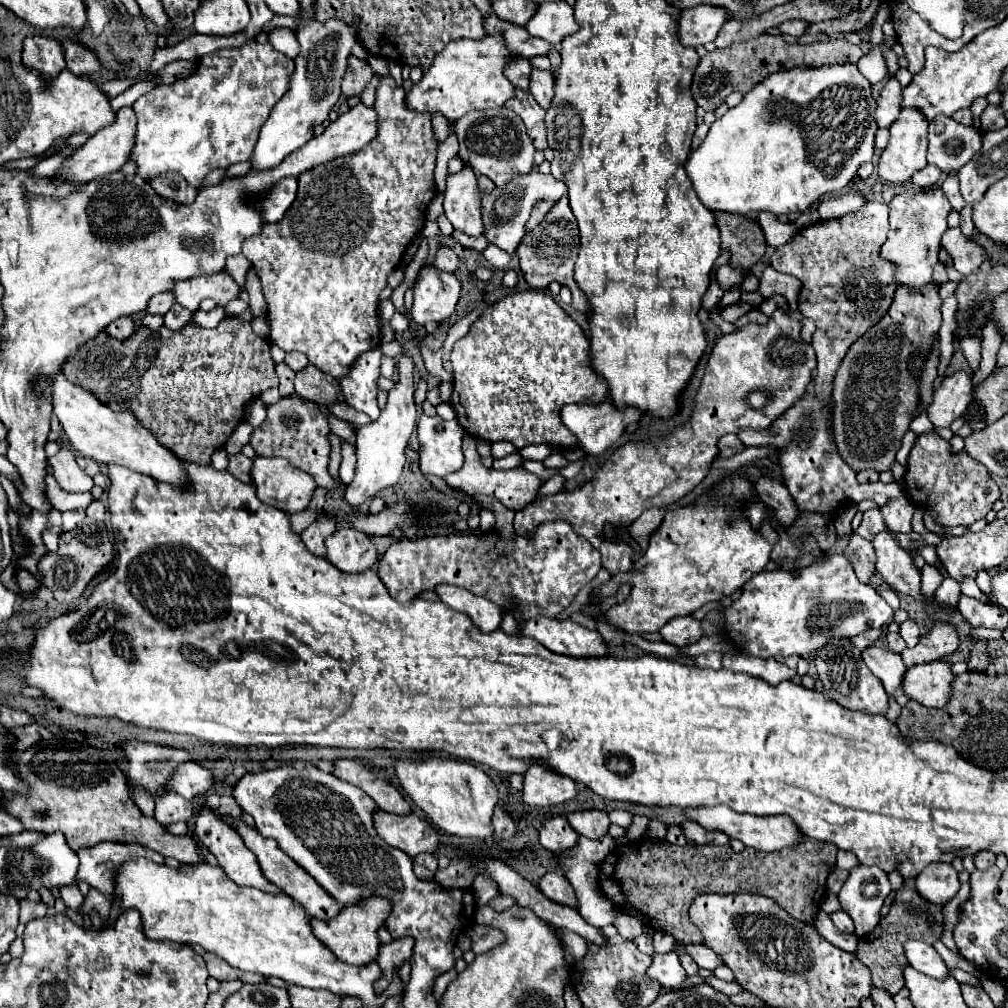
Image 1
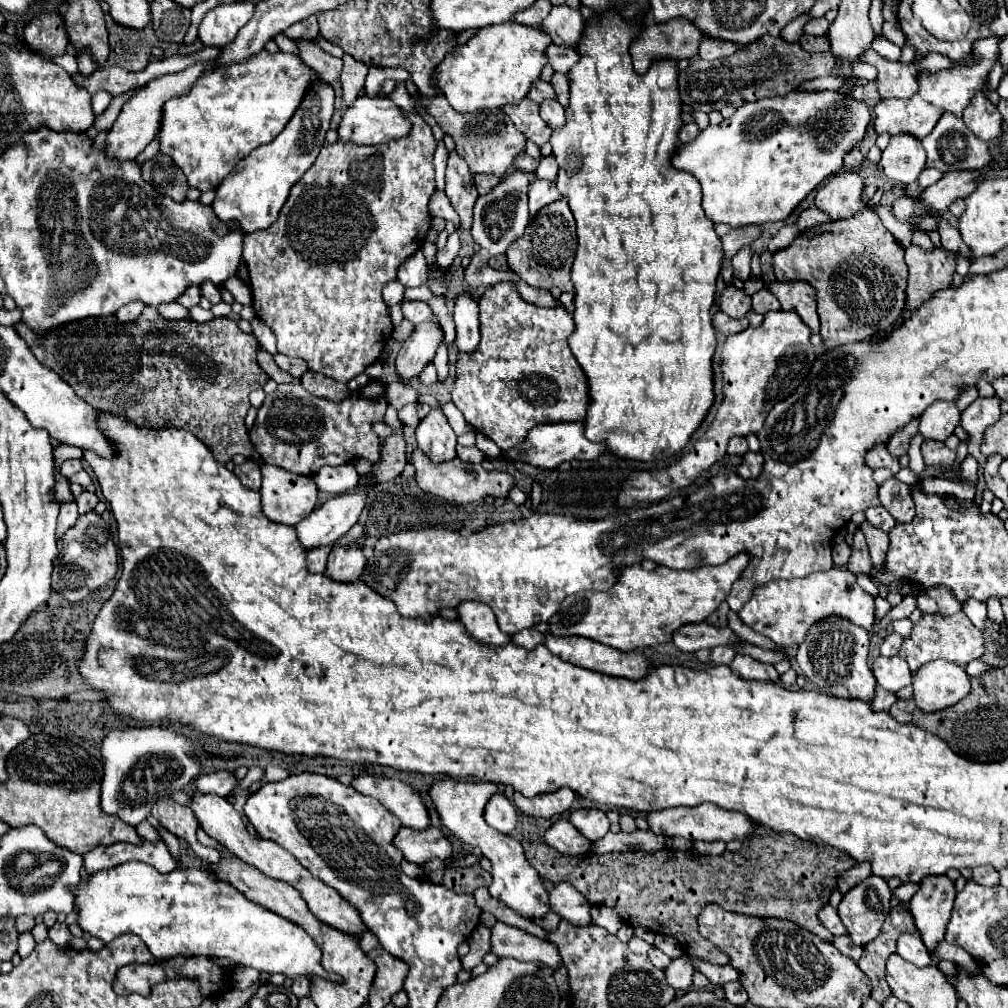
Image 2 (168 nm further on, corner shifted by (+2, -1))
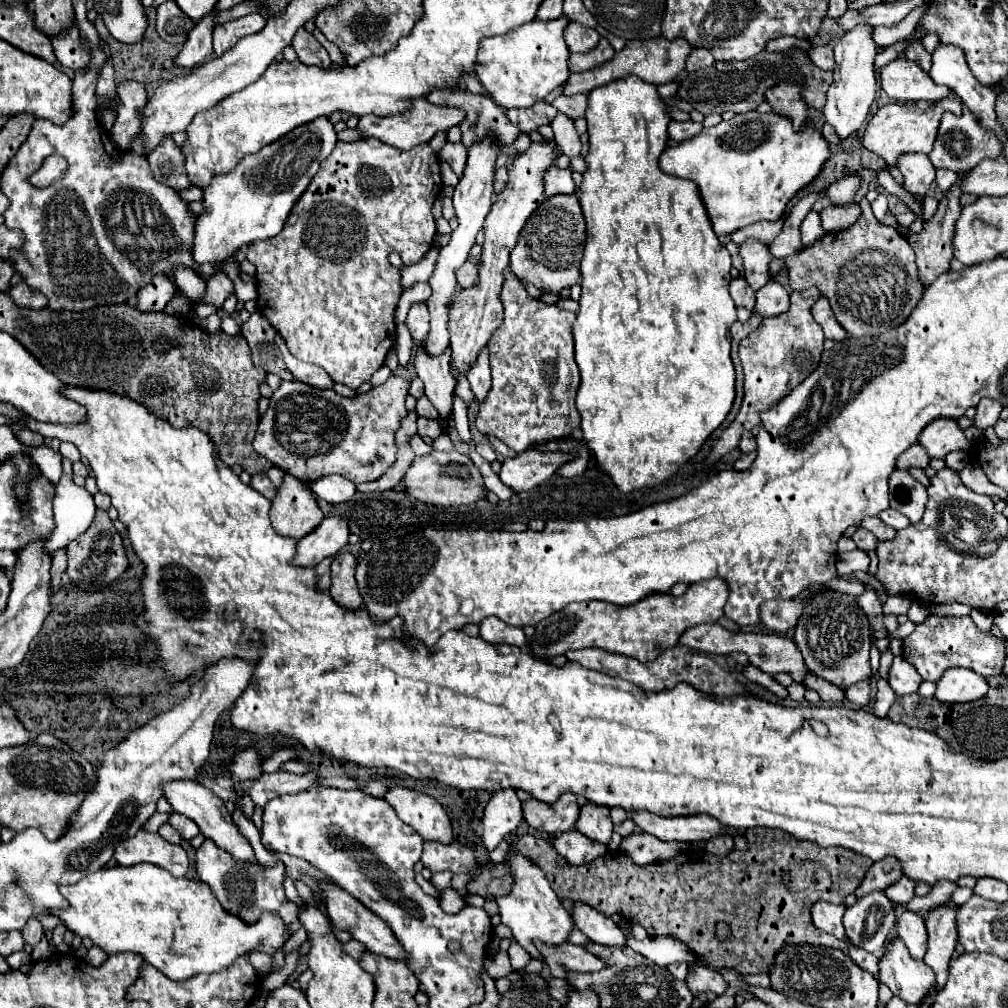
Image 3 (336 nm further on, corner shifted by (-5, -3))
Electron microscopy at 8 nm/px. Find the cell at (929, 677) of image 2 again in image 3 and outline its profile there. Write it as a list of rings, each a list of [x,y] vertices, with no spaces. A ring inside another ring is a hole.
[[[950,667],[936,683],[934,699],[942,703],[966,703],[984,697],[986,691],[988,683],[984,677],[964,667]]]

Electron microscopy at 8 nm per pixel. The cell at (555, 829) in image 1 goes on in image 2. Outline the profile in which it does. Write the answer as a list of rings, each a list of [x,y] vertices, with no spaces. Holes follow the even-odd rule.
[[[561,819],[553,823],[545,833],[545,843],[567,855],[585,855],[591,847],[591,841],[585,839],[569,821]]]

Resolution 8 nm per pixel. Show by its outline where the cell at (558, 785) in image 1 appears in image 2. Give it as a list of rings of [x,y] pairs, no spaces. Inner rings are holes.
[[[563,787],[563,789],[547,793],[547,795],[537,795],[533,799],[527,799],[521,793],[513,795],[513,801],[521,813],[525,813],[529,817],[545,817],[545,819],[567,811],[571,807],[573,799],[575,799],[575,793],[569,787]]]

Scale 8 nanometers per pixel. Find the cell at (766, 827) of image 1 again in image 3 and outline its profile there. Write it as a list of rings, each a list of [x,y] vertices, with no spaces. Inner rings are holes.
[[[634,813],[634,823],[660,841],[708,841],[724,833],[724,825],[708,815],[656,817],[654,813]]]

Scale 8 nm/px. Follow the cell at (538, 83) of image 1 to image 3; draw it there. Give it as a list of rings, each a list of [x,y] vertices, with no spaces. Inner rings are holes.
[[[558,113],[552,119],[550,127],[554,129],[554,139],[562,147],[564,155],[568,155],[572,159],[572,171],[584,173],[586,161],[580,159],[580,147],[582,147],[582,143],[580,143],[580,137],[578,137],[576,129],[574,129],[572,119],[566,117],[566,115],[562,115],[562,113]]]

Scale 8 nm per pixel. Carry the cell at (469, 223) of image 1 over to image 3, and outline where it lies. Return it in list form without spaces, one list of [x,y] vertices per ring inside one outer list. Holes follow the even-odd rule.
[[[446,143],[438,155],[440,155],[442,161],[448,161],[448,159],[450,159],[450,167],[454,169],[454,173],[456,173],[458,177],[462,177],[462,175],[464,175],[464,169],[466,169],[466,157],[468,157],[466,153],[468,153],[468,151],[464,149],[462,143],[456,143],[456,145]]]

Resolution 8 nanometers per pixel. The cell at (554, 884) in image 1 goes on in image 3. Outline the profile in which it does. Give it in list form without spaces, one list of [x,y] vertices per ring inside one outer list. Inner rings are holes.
[[[576,901],[572,907],[572,919],[574,925],[594,943],[600,945],[626,945],[624,941],[624,933],[620,931],[620,927],[606,915],[602,915],[600,911],[596,911],[594,907]]]

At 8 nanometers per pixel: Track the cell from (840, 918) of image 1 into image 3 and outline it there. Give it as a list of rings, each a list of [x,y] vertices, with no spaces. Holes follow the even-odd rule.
[[[818,901],[812,907],[812,921],[818,929],[834,935],[840,941],[848,941],[842,925],[842,915],[844,915],[844,905],[834,905],[834,903],[824,903]]]

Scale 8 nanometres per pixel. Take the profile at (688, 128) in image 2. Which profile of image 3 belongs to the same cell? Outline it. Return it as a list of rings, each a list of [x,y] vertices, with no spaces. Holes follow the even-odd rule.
[[[670,121],[668,125],[668,135],[674,143],[682,143],[682,141],[688,141],[692,135],[700,133],[702,131],[702,123],[694,123],[694,121]]]

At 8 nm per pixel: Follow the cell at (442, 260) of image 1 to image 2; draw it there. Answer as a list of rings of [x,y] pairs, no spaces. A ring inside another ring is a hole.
[[[459,295],[455,301],[455,325],[457,325],[457,347],[459,353],[475,353],[477,345],[479,345],[479,307],[477,303],[467,295]]]

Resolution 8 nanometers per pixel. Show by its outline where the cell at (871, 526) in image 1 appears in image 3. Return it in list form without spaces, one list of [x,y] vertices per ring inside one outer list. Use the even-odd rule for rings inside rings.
[[[884,509],[878,517],[880,517],[886,525],[894,527],[896,531],[898,531],[898,529],[904,529],[904,527],[908,527],[908,525],[910,525],[908,517],[906,517],[906,515],[902,515],[902,513],[900,513],[900,511],[896,511],[896,509]]]

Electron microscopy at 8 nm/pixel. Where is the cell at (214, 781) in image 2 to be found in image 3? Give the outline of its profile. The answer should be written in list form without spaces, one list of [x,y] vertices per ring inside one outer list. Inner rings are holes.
[[[276,771],[272,775],[262,773],[258,779],[242,781],[242,789],[252,797],[252,801],[258,807],[264,807],[270,799],[282,795],[282,793],[298,793],[302,789],[308,789],[310,785],[316,785],[316,773],[306,773],[306,775],[294,775],[294,773],[284,773]]]

